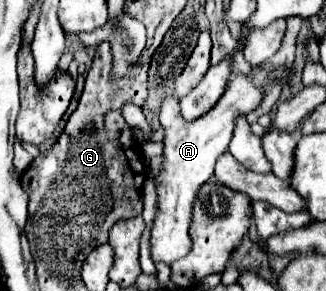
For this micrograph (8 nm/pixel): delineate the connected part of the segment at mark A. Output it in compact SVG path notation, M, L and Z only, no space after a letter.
M237 74L231 78L229 88L221 96L221 100L203 116L192 122L185 122L179 114L179 98L167 96L159 110L159 122L165 128L165 150L163 150L163 168L157 180L159 194L159 210L151 230L151 258L155 262L163 260L167 264L187 256L191 248L189 238L189 222L191 222L191 204L199 188L213 176L215 162L221 154L227 152L227 144L231 140L231 128L235 124L237 114L249 114L261 102L263 92L249 82L249 74Z

